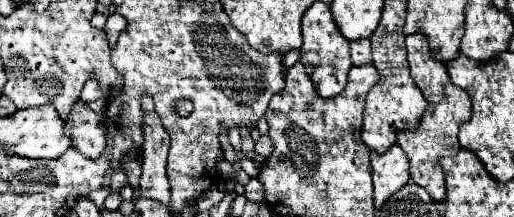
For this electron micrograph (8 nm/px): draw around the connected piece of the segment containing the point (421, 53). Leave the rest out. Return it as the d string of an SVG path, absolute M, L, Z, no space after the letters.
M408 35L406 37L406 49L408 49L408 65L410 75L422 95L428 101L428 109L418 125L418 129L412 135L398 135L396 143L404 149L408 161L410 161L410 181L414 185L424 187L430 193L432 201L444 201L446 199L446 185L444 185L444 171L438 167L438 161L442 157L456 155L460 151L458 145L458 127L460 123L466 123L472 117L472 105L470 97L464 89L456 87L448 73L444 63L438 63L430 57L428 41L424 35Z

